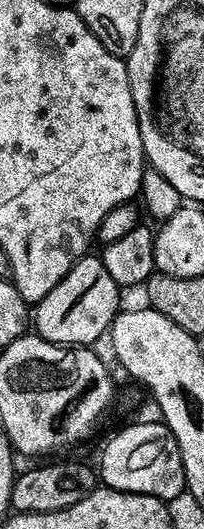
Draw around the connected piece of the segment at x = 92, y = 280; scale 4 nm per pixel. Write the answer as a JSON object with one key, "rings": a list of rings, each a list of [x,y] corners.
{"rings":[[[92,257],[79,258],[70,272],[66,272],[66,276],[62,276],[62,280],[58,280],[50,292],[46,292],[43,300],[35,303],[34,330],[47,342],[59,346],[91,347],[96,344],[92,342],[109,333],[112,321],[121,313],[121,286],[110,276],[110,272],[106,272],[103,257]]]}

